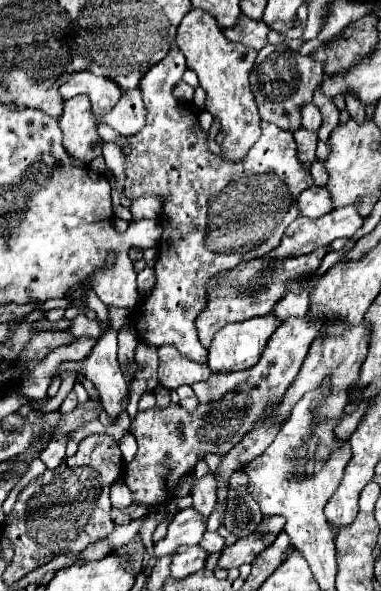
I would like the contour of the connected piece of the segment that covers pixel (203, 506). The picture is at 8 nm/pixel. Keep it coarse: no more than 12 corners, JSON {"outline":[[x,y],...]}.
{"outline":[[212,474],[196,484],[192,508],[208,520],[216,508]]}

